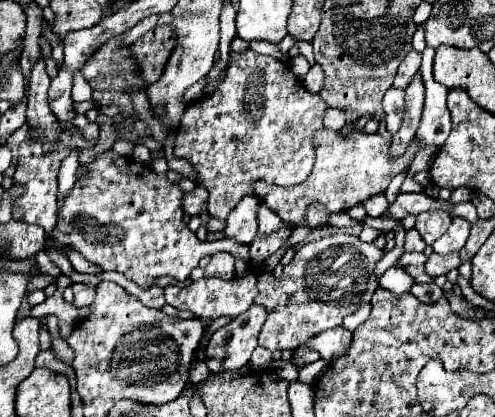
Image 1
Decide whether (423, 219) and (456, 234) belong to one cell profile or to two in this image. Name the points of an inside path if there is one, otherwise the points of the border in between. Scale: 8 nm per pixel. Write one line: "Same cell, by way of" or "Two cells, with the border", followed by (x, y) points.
Two cells, with the border (433, 246), (433, 243), (449, 229), (452, 217)

